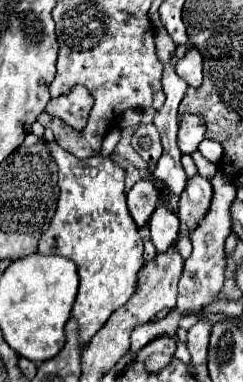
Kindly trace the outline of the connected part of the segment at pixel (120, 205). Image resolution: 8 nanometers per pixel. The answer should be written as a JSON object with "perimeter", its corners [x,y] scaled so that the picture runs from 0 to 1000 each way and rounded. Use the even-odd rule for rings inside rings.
{"perimeter":[[[210,372],[210,403],[243,435],[243,534],[235,555],[202,586],[202,602],[160,623],[160,665],[235,665],[300,681],[325,712],[325,770],[309,780],[292,827],[325,848],[325,901],[350,906],[449,838],[449,827],[506,801],[564,754],[572,707],[588,702],[588,628],[572,618],[572,592],[539,571],[514,529],[514,450],[457,414],[309,414],[292,398],[259,393],[243,377]]]}

